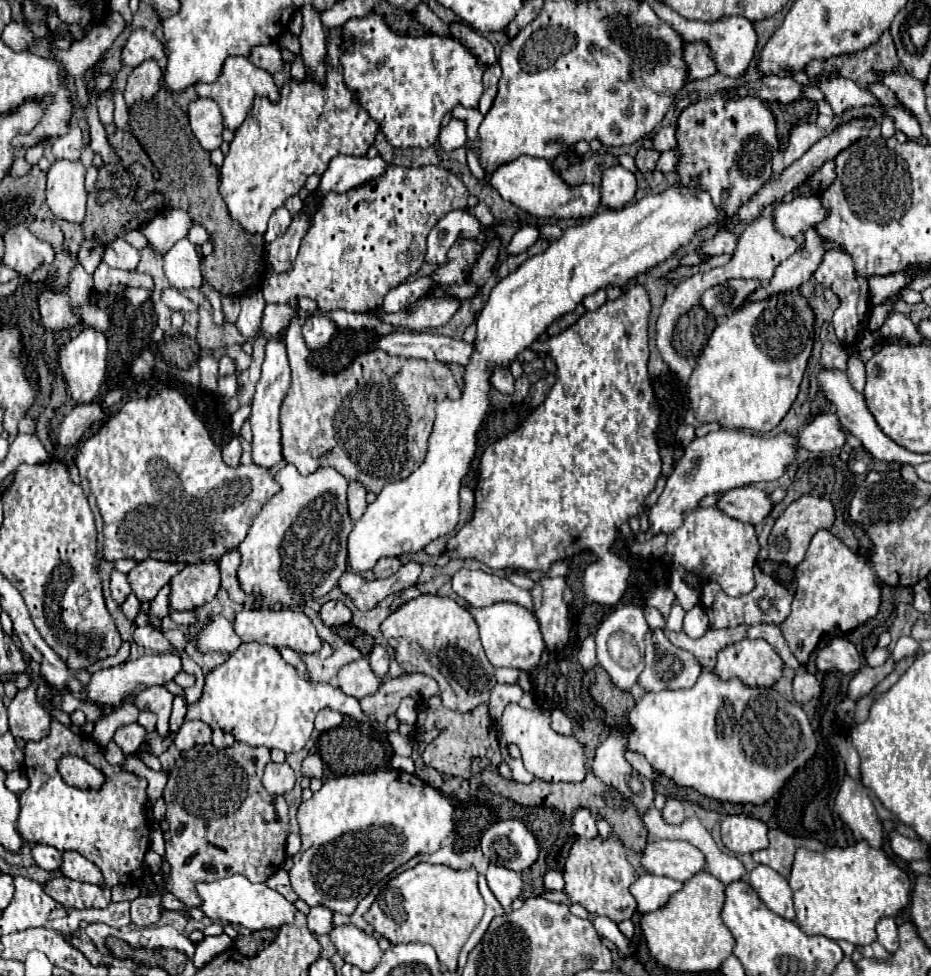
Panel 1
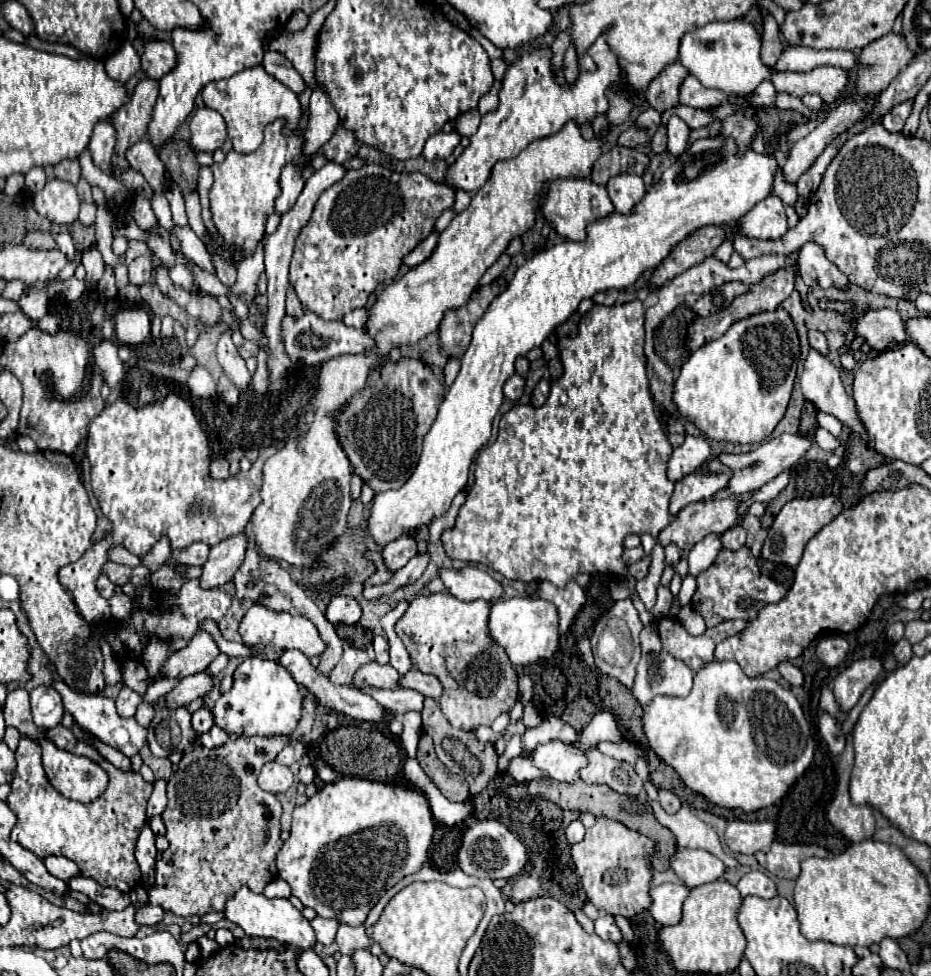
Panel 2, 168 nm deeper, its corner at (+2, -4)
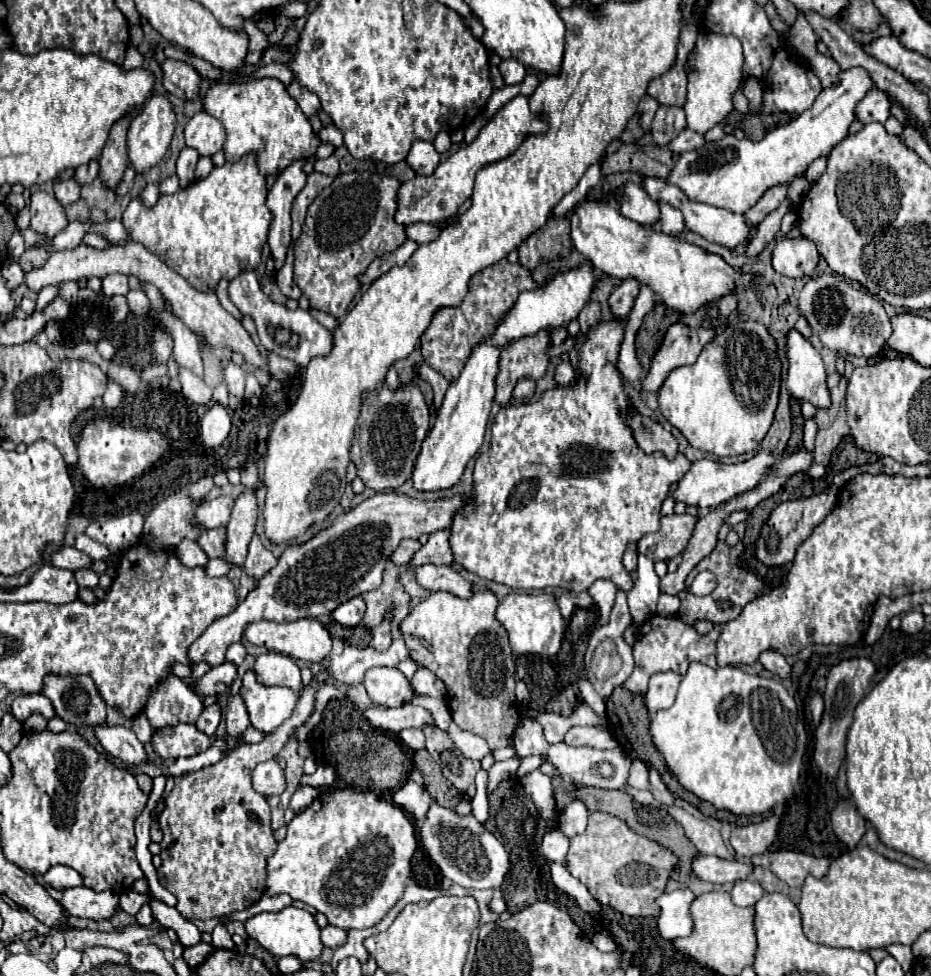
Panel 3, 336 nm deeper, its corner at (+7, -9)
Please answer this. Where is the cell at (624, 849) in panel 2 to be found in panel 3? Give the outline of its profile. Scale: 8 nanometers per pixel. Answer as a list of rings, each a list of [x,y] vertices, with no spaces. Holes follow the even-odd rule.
[[[590,813],[588,829],[582,835],[570,839],[570,851],[566,855],[568,873],[578,881],[582,881],[596,901],[600,901],[604,907],[612,907],[614,911],[630,917],[658,917],[660,909],[654,901],[662,895],[674,865],[676,865],[676,857],[668,849],[664,849],[662,845],[654,843],[648,837],[630,831],[624,821],[608,813]]]

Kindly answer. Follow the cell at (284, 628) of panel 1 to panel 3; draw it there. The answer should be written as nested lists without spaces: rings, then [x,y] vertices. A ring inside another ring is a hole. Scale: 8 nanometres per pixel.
[[[304,617],[304,619],[296,619],[290,623],[276,623],[276,621],[254,621],[246,627],[244,637],[252,643],[252,645],[262,645],[268,651],[278,651],[284,655],[290,655],[292,659],[302,659],[308,663],[320,663],[328,657],[330,649],[332,649],[332,639],[328,635],[328,631],[312,617]]]

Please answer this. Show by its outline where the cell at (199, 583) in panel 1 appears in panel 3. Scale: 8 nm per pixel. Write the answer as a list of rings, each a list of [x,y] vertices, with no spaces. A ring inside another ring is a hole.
[[[244,493],[236,499],[232,519],[226,527],[226,553],[224,559],[232,567],[244,565],[248,543],[254,535],[256,525],[256,497],[254,493]]]

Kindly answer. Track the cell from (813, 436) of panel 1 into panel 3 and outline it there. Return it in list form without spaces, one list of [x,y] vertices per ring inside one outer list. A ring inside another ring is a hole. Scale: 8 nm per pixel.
[[[760,451],[752,459],[748,459],[744,463],[736,463],[736,465],[718,463],[718,461],[712,461],[712,459],[694,461],[690,471],[682,477],[682,481],[678,481],[678,489],[674,493],[674,499],[684,501],[686,505],[694,505],[694,507],[712,507],[712,509],[716,509],[718,505],[730,501],[732,497],[754,489],[760,483],[760,479],[770,471],[770,467],[776,463],[776,459],[778,459],[776,453]]]

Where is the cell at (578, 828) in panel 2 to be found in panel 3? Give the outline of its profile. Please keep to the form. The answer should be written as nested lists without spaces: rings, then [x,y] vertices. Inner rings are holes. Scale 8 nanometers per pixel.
[[[554,829],[554,831],[546,833],[544,839],[542,839],[542,853],[548,861],[564,863],[568,847],[570,847],[570,839],[560,829]]]

